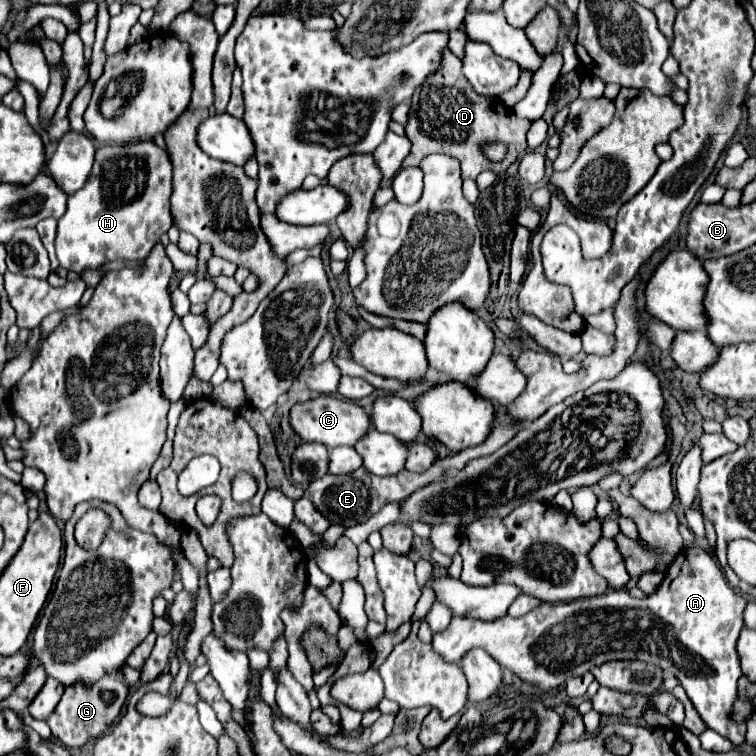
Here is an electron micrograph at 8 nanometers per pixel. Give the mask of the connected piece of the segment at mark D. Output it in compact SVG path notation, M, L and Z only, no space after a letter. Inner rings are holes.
M445 52L443 68L441 68L441 82L431 82L419 88L413 94L413 112L407 124L407 136L411 140L411 154L403 160L403 168L419 166L419 162L433 154L449 154L461 160L463 178L477 178L483 170L507 170L517 156L527 150L525 134L531 128L531 120L517 118L501 100L477 96L473 92L469 80L461 72L461 60L453 52ZM489 142L503 142L507 144L507 154L501 162L491 162L483 152L481 146Z

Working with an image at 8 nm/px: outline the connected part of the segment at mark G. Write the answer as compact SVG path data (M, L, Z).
M107 674L103 680L97 680L93 686L85 688L83 684L73 684L67 686L59 704L55 710L49 714L47 724L53 732L53 736L63 742L67 748L79 748L87 740L97 738L99 734L105 732L105 726L111 726L113 720L119 716L121 706L127 698L127 686L121 682L119 674Z

